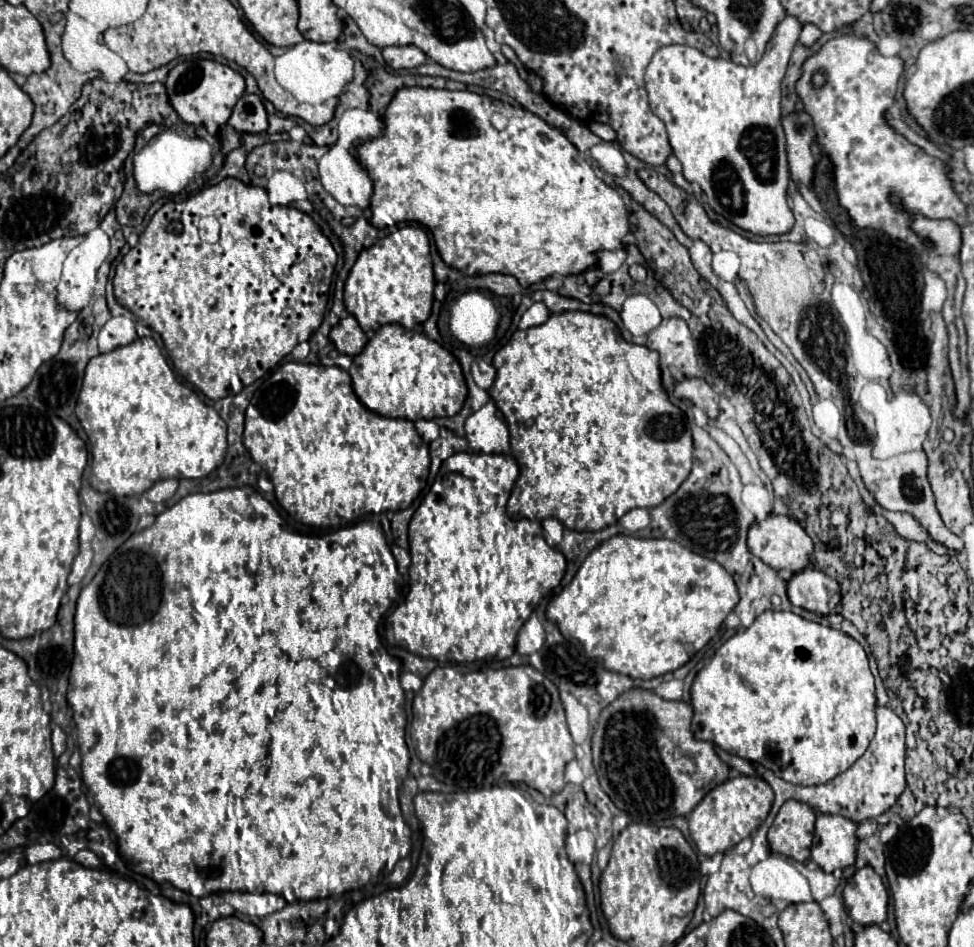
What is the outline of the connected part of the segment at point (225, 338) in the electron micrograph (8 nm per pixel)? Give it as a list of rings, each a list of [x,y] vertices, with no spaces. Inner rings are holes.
[[[227,177],[221,183],[203,189],[201,193],[197,193],[195,197],[183,201],[183,203],[175,203],[169,201],[165,203],[149,221],[149,225],[145,227],[145,231],[139,237],[139,243],[123,257],[123,261],[119,263],[117,271],[115,271],[115,279],[113,279],[113,287],[115,287],[115,297],[117,303],[127,307],[137,319],[141,319],[147,327],[151,327],[153,331],[157,331],[169,351],[169,357],[177,369],[177,373],[189,381],[191,385],[195,385],[199,391],[203,391],[205,397],[217,401],[229,395],[237,395],[243,387],[251,385],[255,379],[263,377],[267,371],[275,369],[275,365],[279,365],[279,361],[283,357],[287,357],[293,347],[301,341],[307,341],[321,325],[323,315],[325,315],[325,307],[327,307],[327,299],[329,299],[329,287],[333,281],[333,273],[335,273],[335,265],[337,265],[337,253],[331,245],[331,241],[317,229],[317,225],[313,223],[313,219],[295,209],[295,207],[283,207],[283,205],[269,205],[267,199],[267,191],[263,187],[255,187],[255,185],[245,185],[239,179]],[[203,215],[215,215],[221,223],[221,239],[217,245],[209,245],[203,243],[199,239],[197,233],[197,223]]]

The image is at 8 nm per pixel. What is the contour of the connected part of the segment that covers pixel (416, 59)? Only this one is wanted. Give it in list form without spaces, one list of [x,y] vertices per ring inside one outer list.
[[[405,45],[405,47],[385,47],[383,59],[391,69],[413,69],[423,65],[427,55],[413,45]]]

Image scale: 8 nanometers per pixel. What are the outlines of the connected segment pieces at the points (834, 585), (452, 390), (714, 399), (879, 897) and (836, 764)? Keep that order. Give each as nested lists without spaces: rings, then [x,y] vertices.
[[[807,567],[805,571],[793,575],[787,581],[787,595],[793,605],[819,617],[837,613],[841,603],[839,583],[815,567]]]
[[[383,325],[375,337],[367,343],[367,347],[353,357],[353,365],[349,369],[349,375],[353,379],[353,391],[359,397],[359,401],[383,415],[383,417],[401,417],[409,421],[417,419],[437,419],[437,417],[453,417],[461,411],[465,399],[467,399],[467,383],[463,379],[463,371],[459,367],[459,361],[439,343],[429,339],[425,333],[409,331],[399,325]]]
[[[685,379],[683,383],[677,383],[675,395],[701,407],[709,415],[711,421],[719,419],[719,415],[721,415],[719,393],[711,385],[707,385],[705,379]]]
[[[859,869],[843,889],[847,915],[861,927],[881,925],[887,919],[887,889],[881,877],[871,869]]]
[[[765,611],[751,627],[727,639],[697,673],[691,687],[695,739],[711,741],[751,763],[761,763],[795,785],[821,785],[849,769],[875,735],[875,679],[863,647],[829,625],[807,621],[791,611]]]

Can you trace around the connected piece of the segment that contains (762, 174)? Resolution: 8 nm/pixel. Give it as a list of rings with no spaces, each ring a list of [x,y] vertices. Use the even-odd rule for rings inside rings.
[[[787,15],[777,25],[763,59],[751,67],[737,65],[723,57],[707,57],[689,45],[669,45],[653,55],[645,73],[651,111],[667,125],[673,155],[681,161],[685,179],[701,185],[711,209],[755,235],[781,235],[793,227],[793,213],[787,205],[789,165],[781,127],[781,79],[785,77],[801,29],[803,23],[799,23],[795,15]]]

